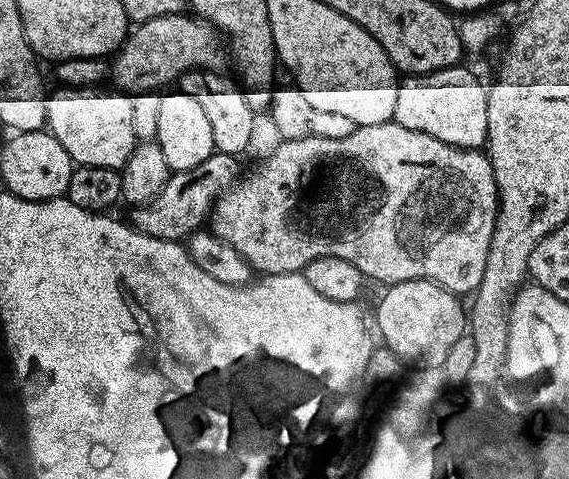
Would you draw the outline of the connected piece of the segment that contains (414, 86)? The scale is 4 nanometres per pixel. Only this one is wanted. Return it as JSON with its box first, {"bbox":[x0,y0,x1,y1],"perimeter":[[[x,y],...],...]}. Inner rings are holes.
{"bbox":[393,64,488,150],"perimeter":[[[459,64],[457,66],[449,66],[443,70],[436,70],[432,74],[423,74],[421,76],[410,76],[405,80],[399,81],[398,91],[396,92],[396,112],[393,116],[393,121],[399,122],[404,128],[412,128],[412,132],[424,132],[436,136],[436,140],[444,140],[444,144],[455,146],[461,150],[482,150],[486,144],[486,137],[488,136],[488,86],[484,81],[481,82],[472,71],[466,67],[466,64]]]}

